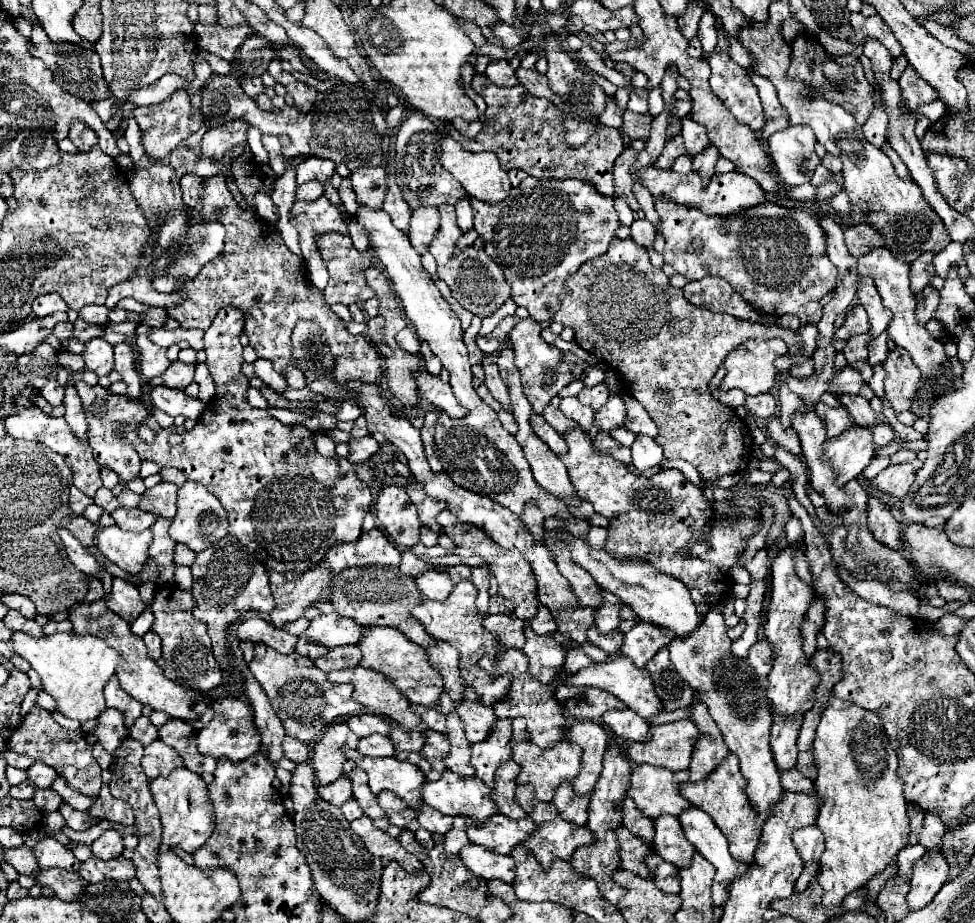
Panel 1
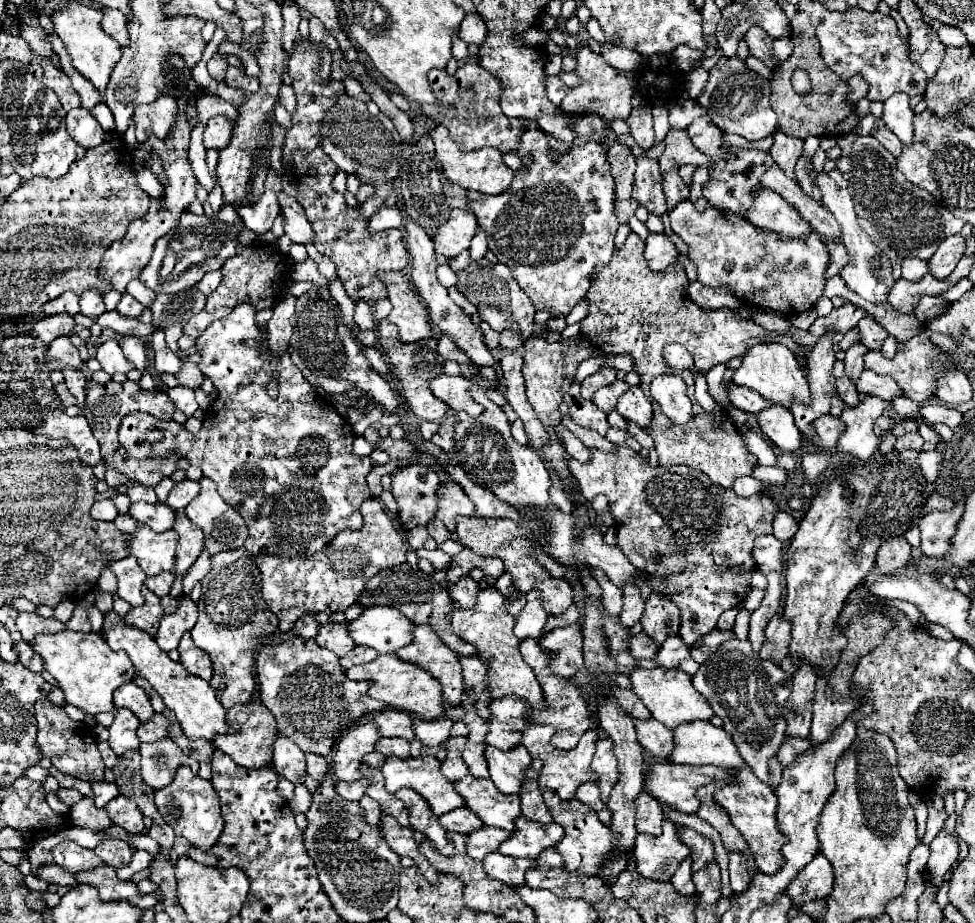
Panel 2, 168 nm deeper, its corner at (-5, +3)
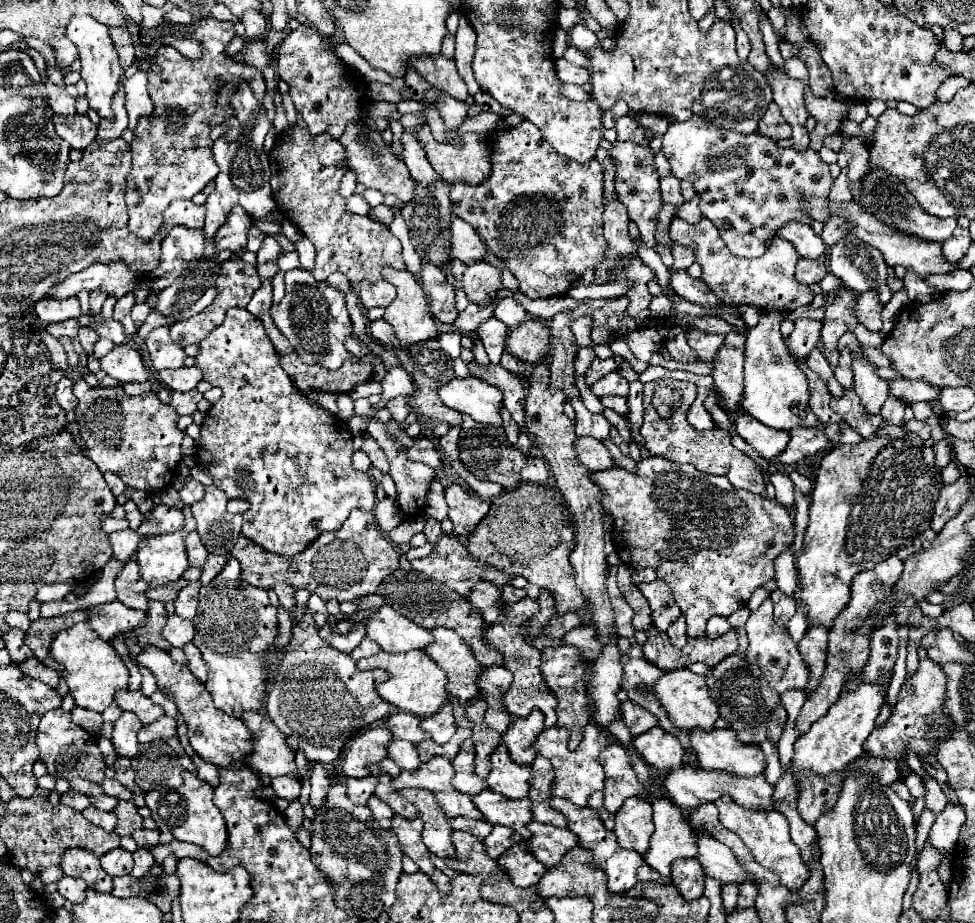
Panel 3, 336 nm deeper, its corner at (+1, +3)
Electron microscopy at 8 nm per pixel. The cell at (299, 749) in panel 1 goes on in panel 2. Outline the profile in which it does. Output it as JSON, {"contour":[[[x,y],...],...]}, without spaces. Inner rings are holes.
{"contour":[[[306,755],[306,765],[308,765],[308,773],[318,781],[326,771],[328,771],[328,763],[324,757],[320,755]]]}

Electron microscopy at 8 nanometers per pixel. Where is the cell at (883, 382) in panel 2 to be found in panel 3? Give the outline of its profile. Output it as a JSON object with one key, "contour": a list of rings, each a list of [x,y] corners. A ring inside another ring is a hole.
{"contour":[[[896,379],[890,381],[890,393],[894,397],[904,399],[906,403],[916,401],[934,401],[940,397],[940,387],[932,387],[930,383],[924,383],[922,379]]]}

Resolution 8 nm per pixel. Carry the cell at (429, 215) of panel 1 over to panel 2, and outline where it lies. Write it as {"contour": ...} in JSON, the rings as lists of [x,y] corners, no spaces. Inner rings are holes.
{"contour":[[[452,209],[448,221],[438,225],[436,235],[432,237],[434,251],[446,257],[456,257],[460,251],[470,247],[470,239],[476,233],[476,217],[462,209]]]}

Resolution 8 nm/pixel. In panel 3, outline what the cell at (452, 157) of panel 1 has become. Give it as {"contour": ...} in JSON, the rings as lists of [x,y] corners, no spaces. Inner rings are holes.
{"contour":[[[428,125],[420,127],[418,133],[416,133],[418,141],[424,145],[424,151],[426,151],[426,157],[430,161],[430,165],[434,167],[434,171],[448,183],[454,183],[454,181],[462,181],[462,183],[470,183],[470,185],[480,185],[488,175],[490,175],[490,145],[488,141],[482,137],[482,135],[476,135],[476,133],[466,133],[462,139],[464,139],[464,147],[462,149],[456,149],[454,145],[448,145],[448,143],[440,143],[432,137],[432,131]]]}

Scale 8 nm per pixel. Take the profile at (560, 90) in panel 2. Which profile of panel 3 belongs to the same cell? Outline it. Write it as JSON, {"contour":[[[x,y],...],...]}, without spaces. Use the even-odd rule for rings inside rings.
{"contour":[[[564,85],[562,87],[562,93],[568,97],[568,99],[572,99],[572,101],[588,101],[590,99],[590,93],[586,93],[580,85]]]}

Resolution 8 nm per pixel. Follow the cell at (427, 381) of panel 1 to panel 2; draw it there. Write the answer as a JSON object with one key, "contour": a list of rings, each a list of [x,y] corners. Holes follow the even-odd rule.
{"contour":[[[438,375],[438,377],[430,379],[430,391],[440,401],[444,401],[454,411],[466,411],[470,417],[478,417],[484,411],[484,407],[470,399],[468,385],[470,383],[462,375],[458,375],[458,377]]]}

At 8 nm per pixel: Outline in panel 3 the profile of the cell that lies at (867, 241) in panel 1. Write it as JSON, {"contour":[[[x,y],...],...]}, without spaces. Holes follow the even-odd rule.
{"contour":[[[800,259],[796,265],[796,281],[804,283],[804,285],[812,285],[818,283],[824,275],[826,275],[826,259],[818,259],[818,261],[808,261],[808,259]]]}

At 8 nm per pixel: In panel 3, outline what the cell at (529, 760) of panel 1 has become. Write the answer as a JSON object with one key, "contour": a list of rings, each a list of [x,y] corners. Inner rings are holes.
{"contour":[[[590,723],[584,729],[584,741],[576,747],[576,751],[568,749],[568,739],[570,739],[568,729],[550,727],[550,729],[544,729],[540,733],[540,737],[534,743],[534,749],[542,757],[548,757],[556,769],[556,783],[554,783],[552,795],[562,797],[562,799],[566,799],[578,807],[588,807],[590,795],[594,791],[600,791],[604,787],[604,781],[606,781],[604,769],[598,763],[598,755],[600,755],[600,751],[604,751],[604,747],[608,747],[610,733],[606,729],[600,729],[600,725],[596,725],[596,723]]]}

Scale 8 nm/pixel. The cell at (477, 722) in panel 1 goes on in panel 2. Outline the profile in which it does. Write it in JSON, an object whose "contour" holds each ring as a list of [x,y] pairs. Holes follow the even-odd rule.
{"contour":[[[502,697],[492,699],[488,703],[490,709],[490,731],[486,735],[486,743],[498,749],[512,749],[522,739],[522,729],[528,723],[526,713],[530,707],[518,697]]]}

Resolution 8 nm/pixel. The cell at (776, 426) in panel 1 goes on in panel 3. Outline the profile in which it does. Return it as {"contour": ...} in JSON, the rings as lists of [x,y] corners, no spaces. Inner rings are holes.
{"contour":[[[738,411],[734,417],[734,427],[738,435],[748,441],[764,459],[774,459],[788,445],[788,433],[764,427],[764,423],[752,419],[746,411]]]}

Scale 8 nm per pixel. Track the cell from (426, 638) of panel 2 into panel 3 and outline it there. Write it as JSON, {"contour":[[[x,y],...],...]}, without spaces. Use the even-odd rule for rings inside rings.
{"contour":[[[444,627],[432,629],[432,635],[434,643],[426,647],[426,653],[446,671],[448,693],[462,701],[480,697],[480,691],[476,691],[476,675],[480,675],[480,667],[484,665],[474,659],[468,643]]]}

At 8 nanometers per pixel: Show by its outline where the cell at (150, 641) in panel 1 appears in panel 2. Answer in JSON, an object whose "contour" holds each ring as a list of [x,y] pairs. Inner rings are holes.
{"contour":[[[190,597],[180,599],[176,613],[166,615],[166,617],[160,621],[160,629],[158,629],[156,637],[154,637],[156,643],[158,643],[158,647],[160,647],[162,651],[172,651],[172,649],[176,649],[180,637],[194,627],[196,617],[198,617],[196,603],[194,603]]]}

